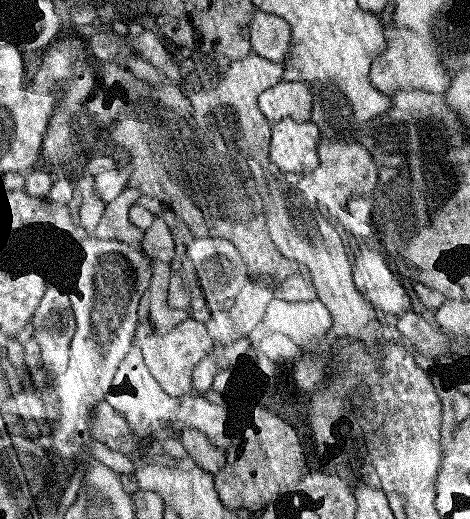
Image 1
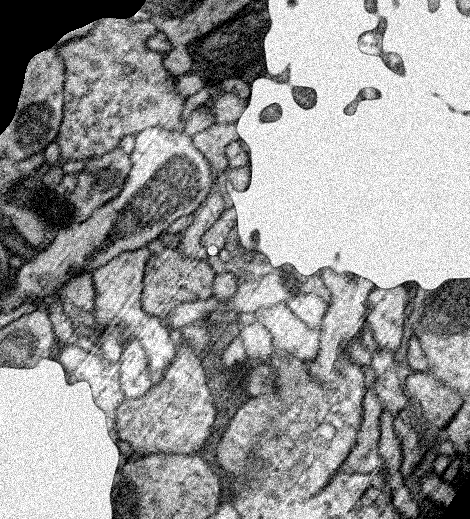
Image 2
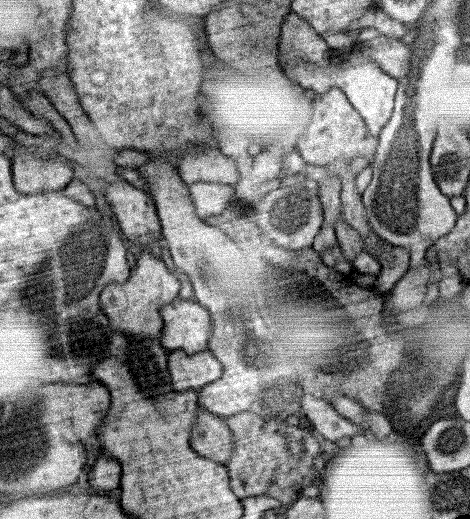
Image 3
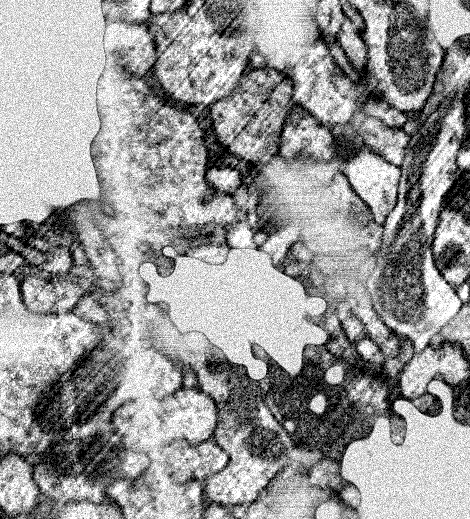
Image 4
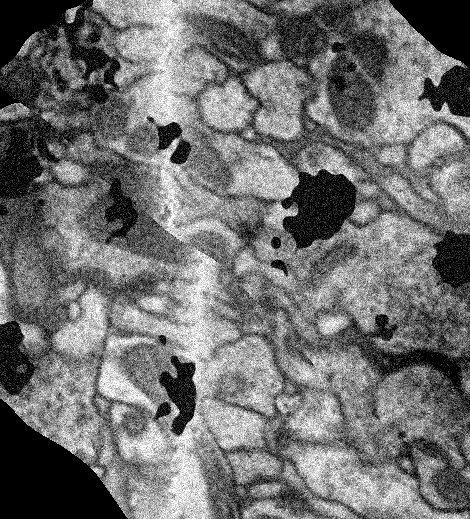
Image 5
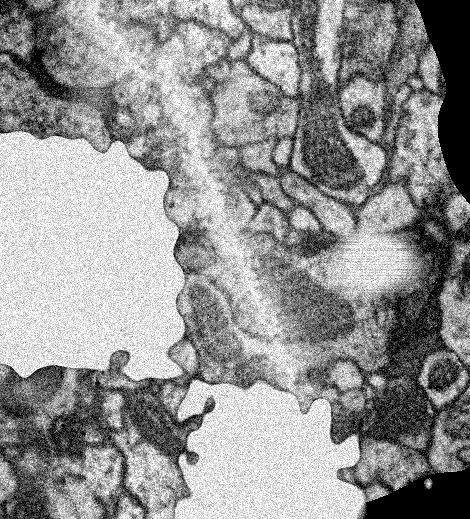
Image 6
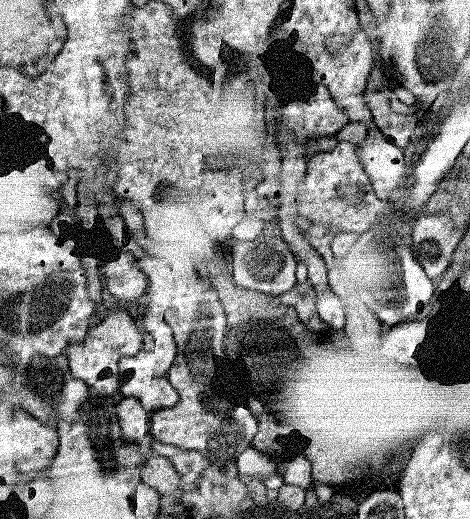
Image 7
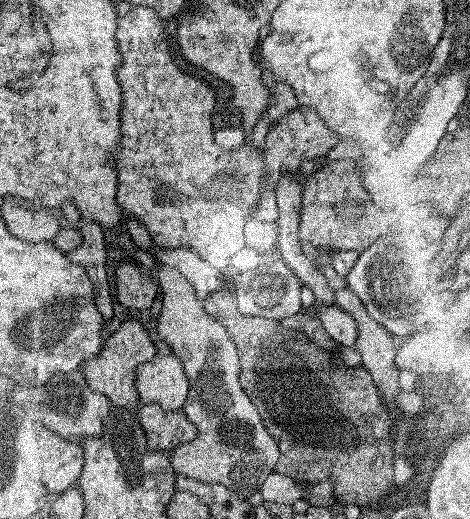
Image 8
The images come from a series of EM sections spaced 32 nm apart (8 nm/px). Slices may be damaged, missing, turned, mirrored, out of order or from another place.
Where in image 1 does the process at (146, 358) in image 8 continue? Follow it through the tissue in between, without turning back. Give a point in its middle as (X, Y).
(345, 170)

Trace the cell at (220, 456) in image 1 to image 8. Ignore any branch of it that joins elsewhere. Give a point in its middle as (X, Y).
(170, 173)

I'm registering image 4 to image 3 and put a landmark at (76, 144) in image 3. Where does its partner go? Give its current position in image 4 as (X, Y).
(86, 262)

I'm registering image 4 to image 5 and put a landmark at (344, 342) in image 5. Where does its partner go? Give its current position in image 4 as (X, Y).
(227, 155)

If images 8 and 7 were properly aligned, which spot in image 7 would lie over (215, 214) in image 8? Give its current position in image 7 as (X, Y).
(218, 184)

